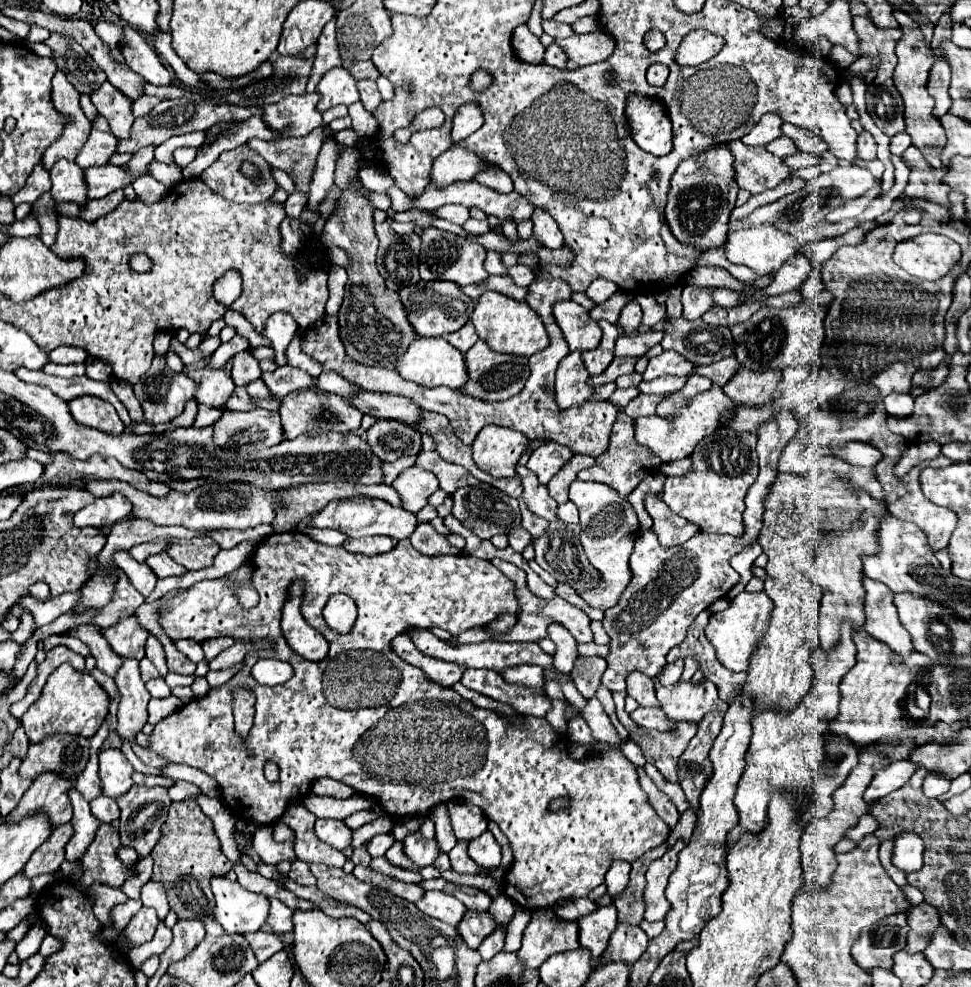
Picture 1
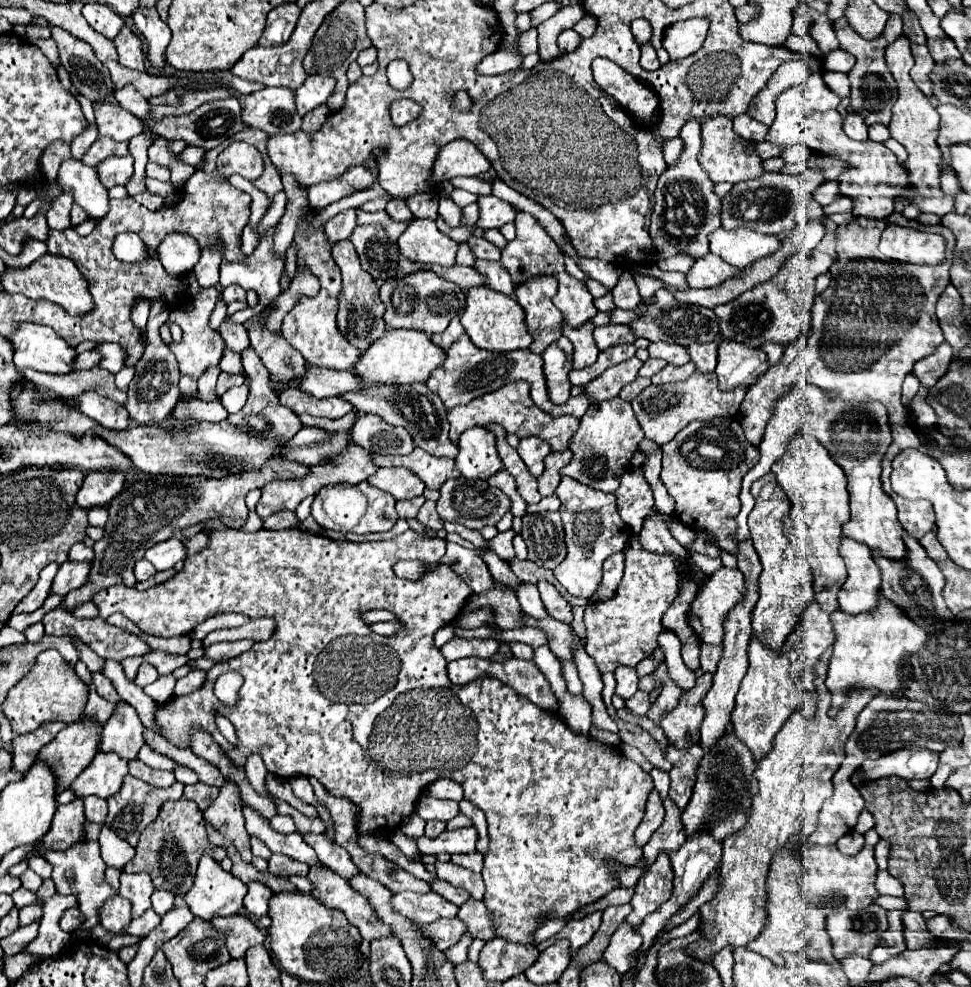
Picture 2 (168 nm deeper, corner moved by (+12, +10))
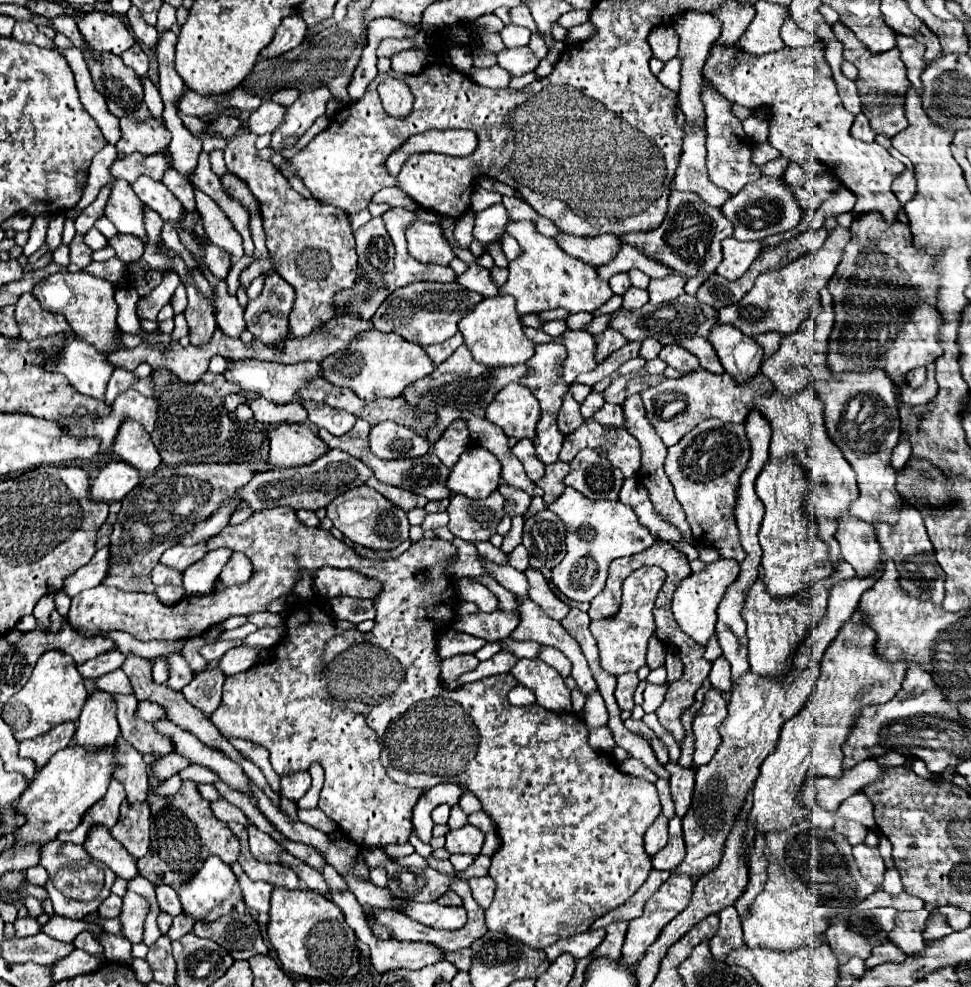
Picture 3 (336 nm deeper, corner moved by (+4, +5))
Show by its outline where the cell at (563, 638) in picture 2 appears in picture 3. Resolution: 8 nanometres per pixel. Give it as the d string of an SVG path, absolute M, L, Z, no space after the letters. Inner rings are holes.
M479 576L477 580L481 580L485 586L489 586L489 590L497 596L499 608L491 614L473 614L473 616L457 618L457 620L453 620L453 628L479 636L479 638L485 638L487 642L509 638L509 634L521 622L521 614L517 608L519 606L517 596L513 596L513 592L501 588L501 584L497 584L489 576Z

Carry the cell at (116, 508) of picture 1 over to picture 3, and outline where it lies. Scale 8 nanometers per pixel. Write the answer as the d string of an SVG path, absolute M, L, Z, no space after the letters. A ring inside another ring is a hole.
M111 462L105 466L91 486L95 502L115 502L131 492L139 482L137 470L127 462Z

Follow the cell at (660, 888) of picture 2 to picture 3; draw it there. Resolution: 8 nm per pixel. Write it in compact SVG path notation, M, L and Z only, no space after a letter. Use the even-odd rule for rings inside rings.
M671 872L669 880L659 888L659 892L645 904L645 910L639 918L629 922L629 930L625 936L625 944L623 944L623 960L635 968L635 964L641 960L641 956L645 954L645 950L649 948L649 944L653 944L653 940L659 936L661 928L665 928L691 900L691 892L693 892L693 880L687 874L677 874Z

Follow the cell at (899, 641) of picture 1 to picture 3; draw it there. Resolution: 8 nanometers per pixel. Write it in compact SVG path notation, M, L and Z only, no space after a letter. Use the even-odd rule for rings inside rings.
M851 514L841 516L837 530L837 542L841 546L841 558L849 562L859 578L873 576L881 572L883 552L875 540L875 528L869 528L863 520L857 520Z

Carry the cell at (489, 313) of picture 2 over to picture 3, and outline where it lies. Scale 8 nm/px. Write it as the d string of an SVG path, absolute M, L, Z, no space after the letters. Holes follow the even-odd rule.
M495 296L483 298L479 306L461 320L459 332L465 336L465 346L471 350L477 362L485 366L513 366L527 362L533 352L535 344L523 332L521 316L515 310L515 300L511 296Z

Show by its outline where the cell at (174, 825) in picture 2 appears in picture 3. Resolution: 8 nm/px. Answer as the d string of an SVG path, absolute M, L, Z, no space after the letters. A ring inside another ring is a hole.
M183 782L181 790L171 798L161 798L149 792L147 796L153 812L151 824L151 848L149 852L137 860L137 870L151 884L167 884L179 890L185 882L189 882L205 860L211 854L217 854L225 864L235 864L239 856L239 840L229 832L229 828L219 822L205 798L201 798L197 784Z

